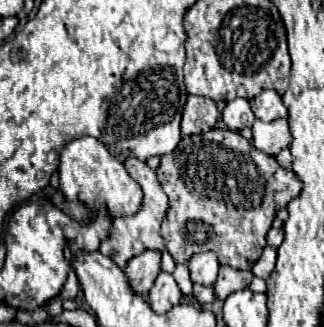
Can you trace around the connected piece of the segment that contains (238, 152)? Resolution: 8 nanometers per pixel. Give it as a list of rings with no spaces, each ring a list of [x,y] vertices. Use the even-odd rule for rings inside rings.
[[[213,128],[199,136],[181,138],[171,154],[161,156],[161,164],[155,172],[161,188],[165,188],[169,196],[169,210],[161,226],[161,236],[173,260],[181,264],[187,264],[191,256],[199,252],[211,250],[219,256],[219,264],[227,264],[235,270],[251,270],[267,246],[265,236],[277,210],[285,208],[289,200],[301,192],[301,182],[293,170],[281,168],[275,156],[259,152],[249,140],[229,128]]]

